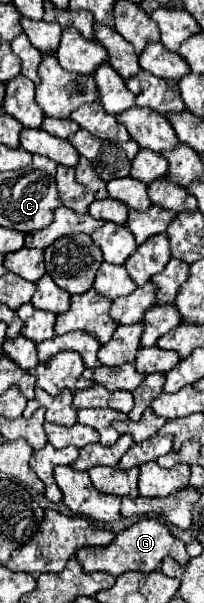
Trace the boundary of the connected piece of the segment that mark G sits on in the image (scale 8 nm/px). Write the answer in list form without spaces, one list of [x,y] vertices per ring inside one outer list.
[[[142,519],[138,523],[134,523],[132,527],[120,531],[116,535],[116,539],[104,547],[104,549],[80,549],[80,553],[76,553],[76,559],[82,565],[84,573],[94,573],[94,571],[104,571],[110,573],[114,577],[126,573],[126,571],[140,571],[140,573],[152,573],[158,569],[158,565],[162,563],[164,557],[172,557],[178,565],[188,565],[188,553],[186,553],[186,545],[182,541],[178,541],[176,537],[170,535],[168,527],[162,525],[158,519]]]

